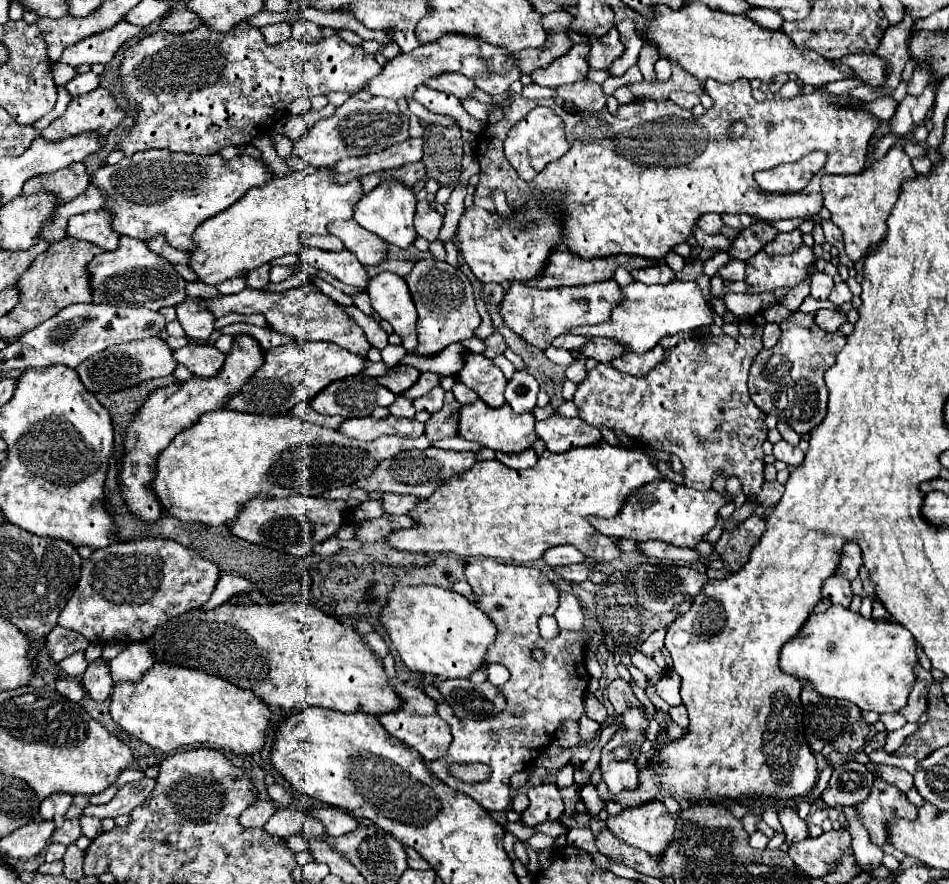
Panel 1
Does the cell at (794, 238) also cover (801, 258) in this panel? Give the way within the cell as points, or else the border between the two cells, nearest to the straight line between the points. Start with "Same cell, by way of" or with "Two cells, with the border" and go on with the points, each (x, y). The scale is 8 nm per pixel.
Two cells, with the border (763, 250), (766, 253), (769, 253), (770, 255), (784, 256), (793, 253), (796, 249), (799, 249), (803, 244)

